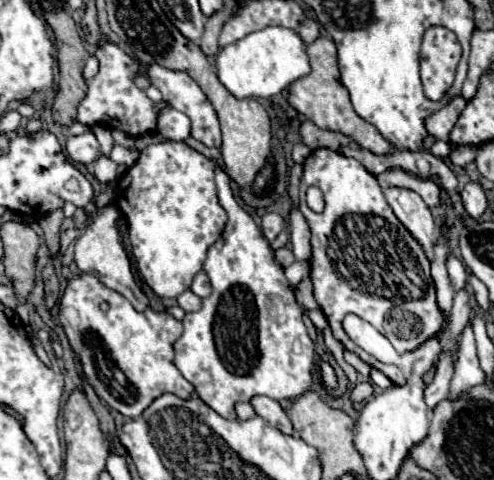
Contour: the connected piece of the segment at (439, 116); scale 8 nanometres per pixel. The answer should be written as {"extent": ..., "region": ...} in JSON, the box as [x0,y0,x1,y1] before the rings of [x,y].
{"extent":[425,96,467,142],"region":[[[461,96],[453,98],[445,108],[441,108],[439,112],[435,112],[431,118],[425,120],[427,132],[437,140],[451,142],[451,128],[455,128],[455,120],[461,116],[465,106],[467,102]]]}

